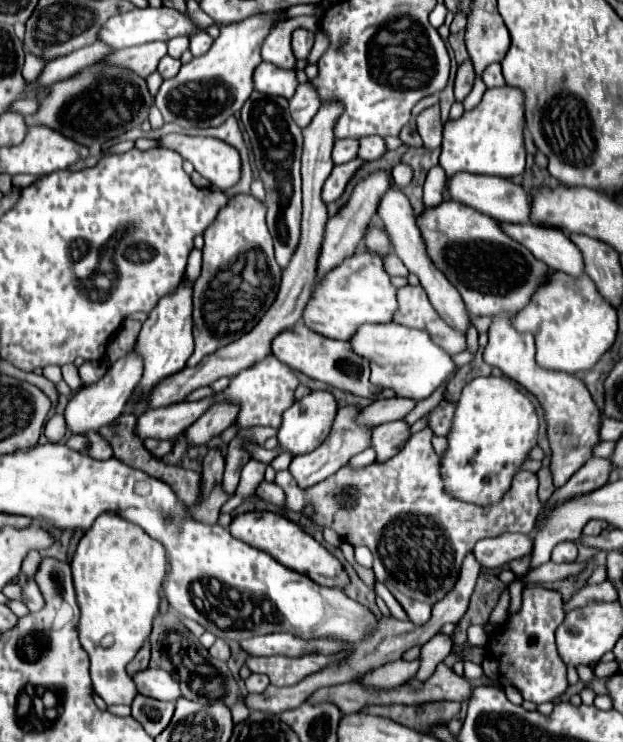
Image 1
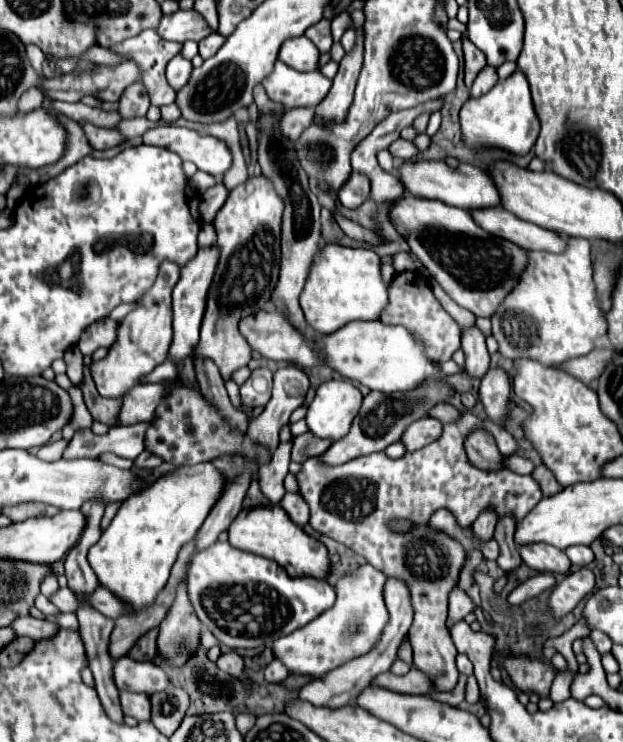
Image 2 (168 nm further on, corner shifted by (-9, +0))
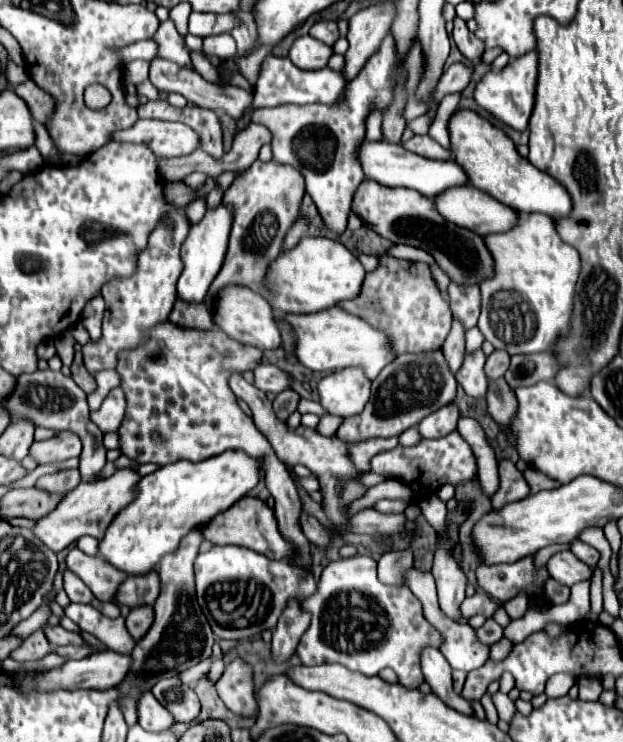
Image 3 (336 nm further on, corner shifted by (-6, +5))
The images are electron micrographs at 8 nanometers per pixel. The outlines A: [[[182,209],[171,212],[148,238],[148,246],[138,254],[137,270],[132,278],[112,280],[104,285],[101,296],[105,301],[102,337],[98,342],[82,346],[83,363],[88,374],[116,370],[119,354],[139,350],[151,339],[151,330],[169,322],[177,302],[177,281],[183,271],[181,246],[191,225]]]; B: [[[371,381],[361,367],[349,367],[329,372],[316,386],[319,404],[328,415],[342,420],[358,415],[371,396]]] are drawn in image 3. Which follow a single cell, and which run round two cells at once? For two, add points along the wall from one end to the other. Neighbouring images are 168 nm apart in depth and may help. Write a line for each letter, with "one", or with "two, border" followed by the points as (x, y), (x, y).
A: one
B: one

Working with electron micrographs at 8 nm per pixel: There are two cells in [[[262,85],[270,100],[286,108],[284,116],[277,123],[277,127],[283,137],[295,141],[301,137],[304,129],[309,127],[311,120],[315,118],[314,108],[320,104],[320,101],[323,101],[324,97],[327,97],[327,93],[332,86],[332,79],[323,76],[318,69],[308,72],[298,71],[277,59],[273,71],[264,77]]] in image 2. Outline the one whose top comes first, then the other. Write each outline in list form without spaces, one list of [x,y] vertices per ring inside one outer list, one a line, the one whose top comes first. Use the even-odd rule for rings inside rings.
[[[277,59],[273,71],[262,81],[268,98],[281,104],[286,110],[292,108],[315,108],[327,97],[332,79],[323,76],[318,69],[298,71]]]
[[[292,108],[285,111],[282,119],[279,119],[277,127],[283,137],[295,141],[301,137],[304,129],[310,126],[313,118],[315,118],[313,108]]]

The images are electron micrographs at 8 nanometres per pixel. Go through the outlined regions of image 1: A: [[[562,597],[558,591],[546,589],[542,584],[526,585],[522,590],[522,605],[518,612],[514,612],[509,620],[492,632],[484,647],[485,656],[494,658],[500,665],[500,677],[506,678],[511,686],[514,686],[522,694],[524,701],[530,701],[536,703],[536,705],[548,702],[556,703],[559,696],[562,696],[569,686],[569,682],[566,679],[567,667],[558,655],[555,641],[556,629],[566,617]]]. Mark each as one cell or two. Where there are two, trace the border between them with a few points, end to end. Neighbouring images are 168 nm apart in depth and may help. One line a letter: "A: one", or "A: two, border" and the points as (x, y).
A: one

